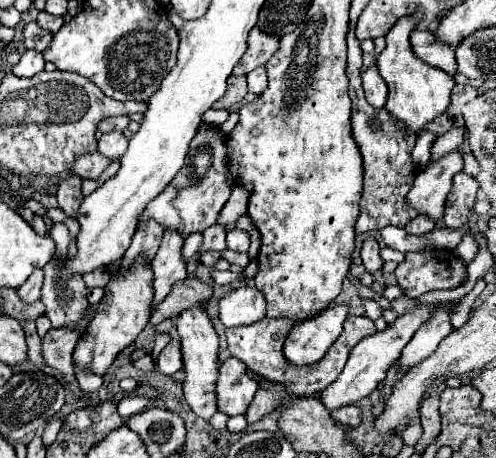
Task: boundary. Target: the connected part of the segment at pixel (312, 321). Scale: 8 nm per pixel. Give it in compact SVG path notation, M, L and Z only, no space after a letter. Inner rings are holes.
M331 303L323 313L297 321L283 347L287 359L299 365L319 361L339 339L347 313L349 307L345 303Z

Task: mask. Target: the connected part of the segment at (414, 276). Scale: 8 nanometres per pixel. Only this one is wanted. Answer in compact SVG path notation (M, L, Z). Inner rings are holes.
M423 251L405 255L395 277L405 295L415 299L433 289L455 289L467 279L467 273L451 251Z

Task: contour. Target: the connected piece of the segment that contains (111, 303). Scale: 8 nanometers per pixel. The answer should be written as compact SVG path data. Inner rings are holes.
M139 263L139 267L131 267L127 275L119 269L109 269L111 281L105 287L105 297L99 307L99 315L89 323L87 331L81 335L75 351L73 351L73 365L81 369L89 369L97 375L105 375L115 357L129 347L143 327L149 323L151 317L151 299L153 299L153 275L149 263Z

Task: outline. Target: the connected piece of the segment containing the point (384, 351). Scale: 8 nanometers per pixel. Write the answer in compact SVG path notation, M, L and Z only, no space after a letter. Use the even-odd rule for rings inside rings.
M417 305L415 309L407 311L405 315L401 315L395 323L387 325L385 331L377 331L373 335L369 335L367 339L361 339L353 349L351 355L343 367L343 371L339 373L339 379L335 379L323 393L321 393L321 403L325 405L327 411L335 411L341 407L349 407L359 403L361 399L365 399L369 393L373 393L377 389L377 385L385 379L387 369L391 367L393 361L399 359L403 347L411 341L411 337L415 335L415 331L423 325L425 319L429 319L433 307L427 305Z

